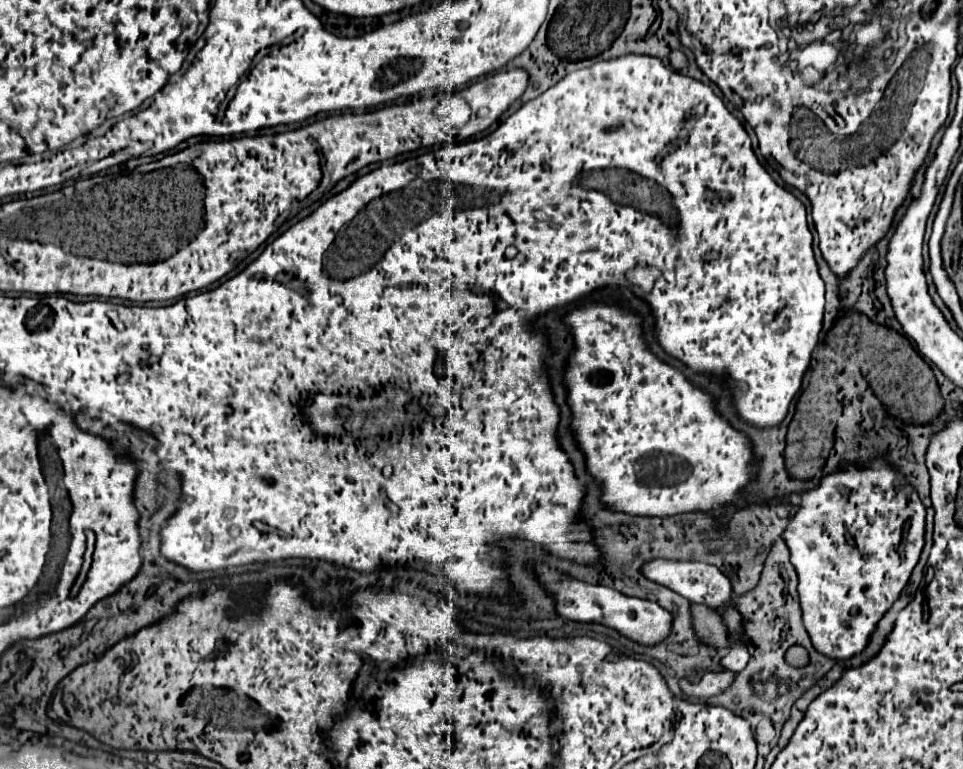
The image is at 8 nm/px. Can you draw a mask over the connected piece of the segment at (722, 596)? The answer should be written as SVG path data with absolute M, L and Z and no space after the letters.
M656 558L647 560L641 566L641 572L647 580L654 581L661 586L665 586L665 588L669 588L669 590L673 590L673 592L677 592L677 594L681 594L683 598L687 598L691 602L707 604L709 608L723 608L733 594L731 584L725 578L725 574L721 574L721 570L717 570L715 566L709 566L709 564L703 564L703 562Z

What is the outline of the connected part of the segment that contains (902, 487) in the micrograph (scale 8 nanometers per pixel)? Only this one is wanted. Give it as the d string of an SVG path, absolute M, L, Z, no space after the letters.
M877 458L877 460L871 460L871 462L861 464L861 466L857 466L857 464L845 466L845 468L837 470L837 472L833 472L833 474L821 478L819 486L815 486L813 490L793 492L793 494L787 498L787 502L789 502L791 506L799 506L797 512L795 512L795 516L793 516L793 520L787 524L787 528L783 530L781 536L783 536L783 540L785 540L787 546L789 546L791 564L793 564L793 568L795 568L797 576L799 576L799 586L797 586L797 590L799 590L799 602L801 602L801 610L803 610L805 628L807 628L807 632L809 632L809 636L811 636L813 646L815 646L819 652L823 652L823 654L827 654L827 656L831 656L831 658L835 658L835 660L847 660L847 658L851 658L853 654L859 654L859 652L867 646L869 636L871 636L871 632L875 630L875 624L877 624L877 622L883 618L883 614L893 606L893 602L899 598L901 590L903 590L905 584L909 582L909 576L911 576L913 568L917 566L919 556L921 556L921 550L923 550L923 544L925 544L925 506L923 506L923 502L921 502L917 490L915 490L915 488L905 480L905 476L903 476L901 472L897 472L897 470L889 464L889 460L885 460L885 458Z

